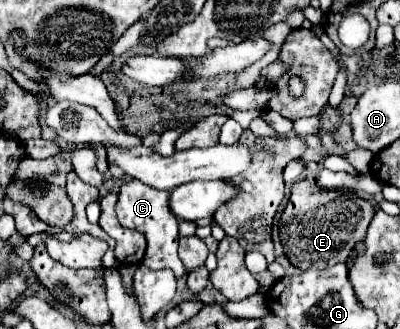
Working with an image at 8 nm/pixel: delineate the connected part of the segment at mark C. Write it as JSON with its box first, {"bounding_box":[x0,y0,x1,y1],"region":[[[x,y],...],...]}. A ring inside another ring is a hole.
{"bounding_box":[117,179,185,279],"region":[[[127,179],[119,187],[119,201],[117,201],[117,219],[123,227],[139,229],[147,239],[147,251],[143,257],[143,265],[149,269],[165,269],[169,267],[177,279],[185,273],[185,265],[177,257],[177,243],[179,243],[179,221],[171,213],[171,207],[167,205],[169,193],[153,189],[141,181]]]}

